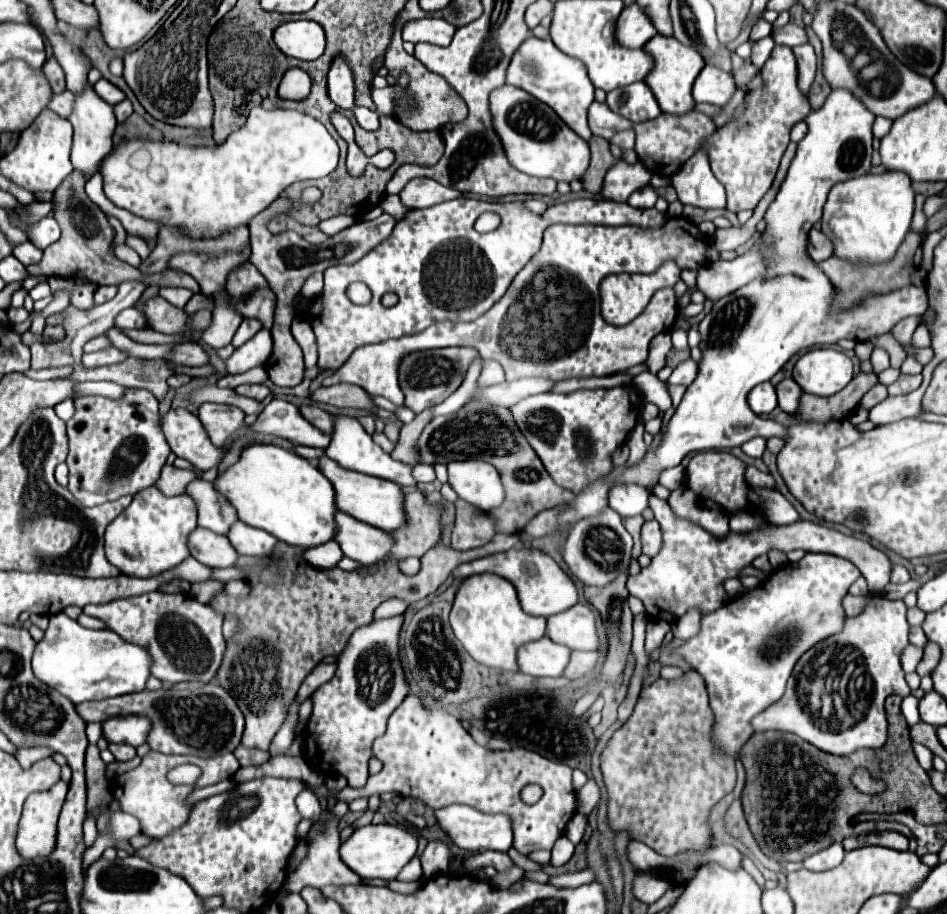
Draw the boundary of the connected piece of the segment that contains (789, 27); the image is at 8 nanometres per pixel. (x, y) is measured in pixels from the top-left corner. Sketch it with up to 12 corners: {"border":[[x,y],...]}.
{"border":[[789,22],[771,30],[775,44],[799,46],[807,42],[805,28]]}

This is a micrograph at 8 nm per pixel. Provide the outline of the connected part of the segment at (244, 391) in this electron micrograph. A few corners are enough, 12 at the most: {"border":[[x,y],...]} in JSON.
{"border":[[243,384],[235,392],[253,400],[269,394],[265,384]]}

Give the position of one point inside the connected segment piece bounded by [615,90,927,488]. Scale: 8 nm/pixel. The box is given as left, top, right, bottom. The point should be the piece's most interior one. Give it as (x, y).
(747, 337)

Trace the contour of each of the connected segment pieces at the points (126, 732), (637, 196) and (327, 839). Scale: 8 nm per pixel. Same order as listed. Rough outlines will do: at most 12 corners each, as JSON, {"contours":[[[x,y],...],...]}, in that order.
{"contours":[[[115,716],[101,722],[113,744],[141,746],[151,730],[145,716]],[[651,184],[633,192],[633,208],[653,208],[657,192]],[[339,820],[309,844],[285,888],[363,884],[339,856]]]}

